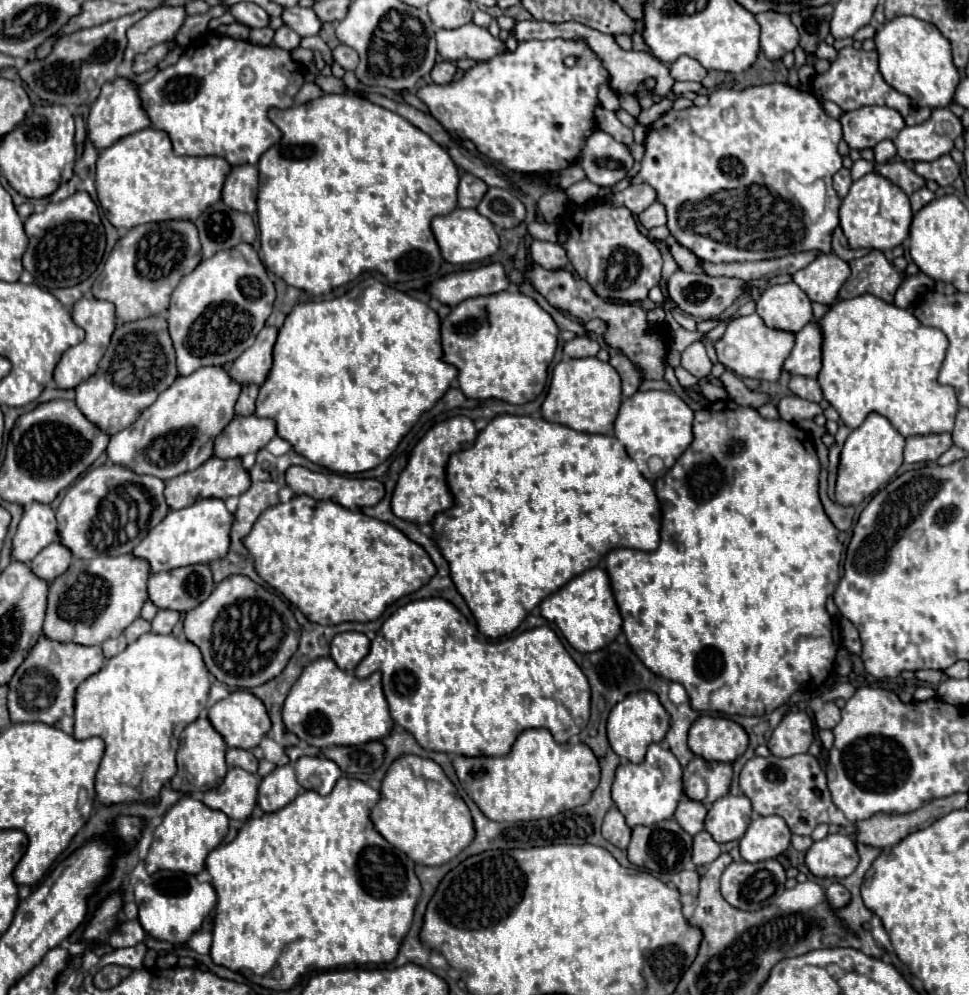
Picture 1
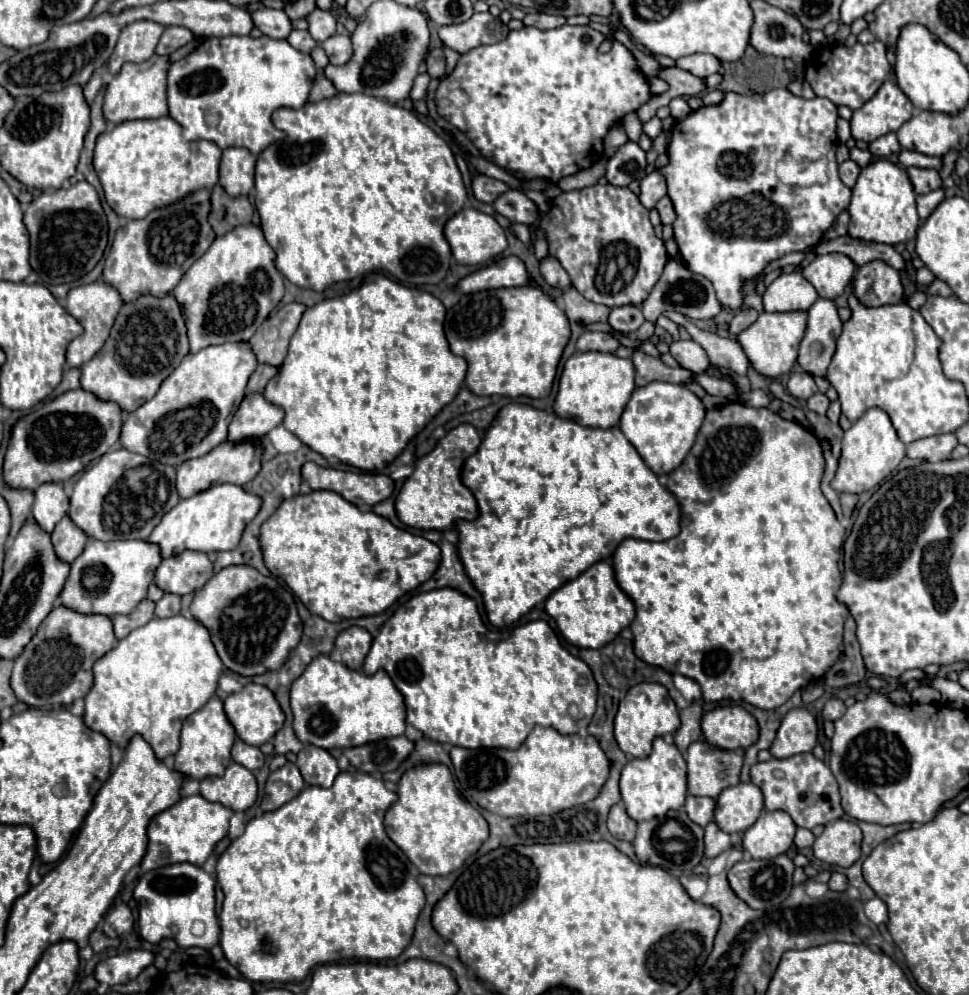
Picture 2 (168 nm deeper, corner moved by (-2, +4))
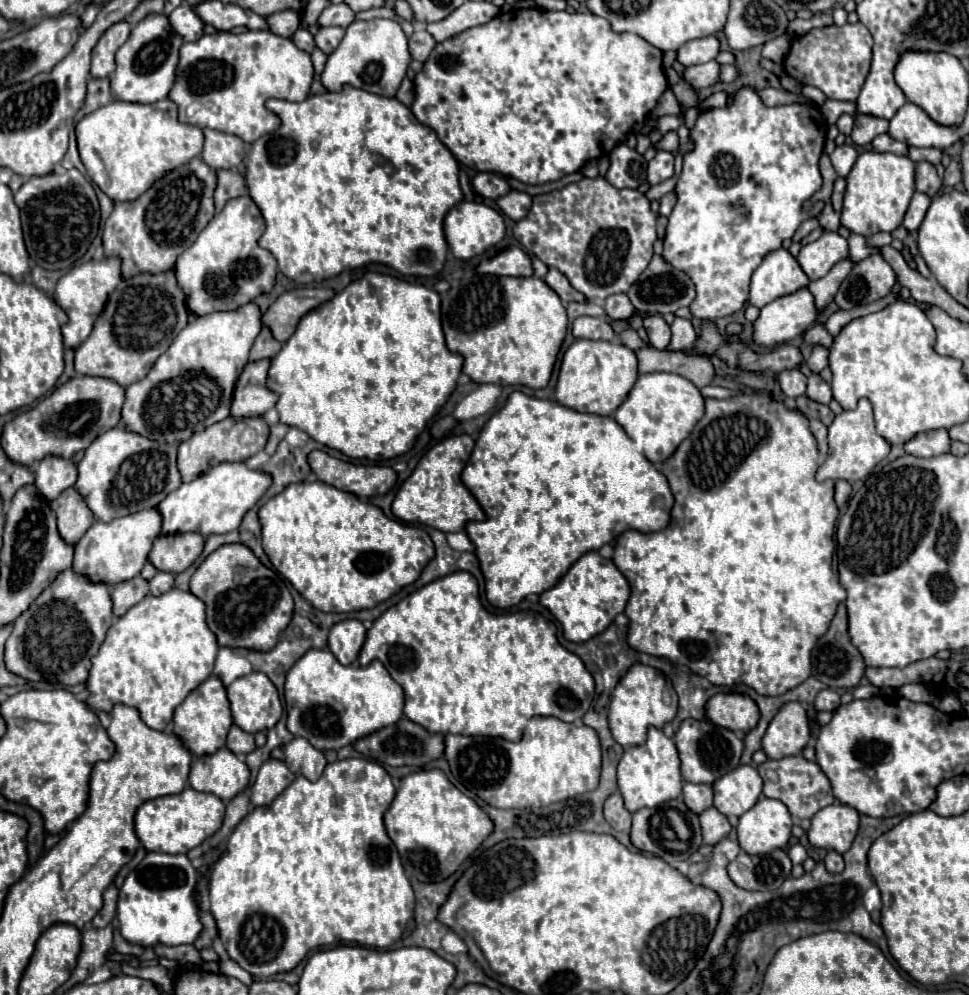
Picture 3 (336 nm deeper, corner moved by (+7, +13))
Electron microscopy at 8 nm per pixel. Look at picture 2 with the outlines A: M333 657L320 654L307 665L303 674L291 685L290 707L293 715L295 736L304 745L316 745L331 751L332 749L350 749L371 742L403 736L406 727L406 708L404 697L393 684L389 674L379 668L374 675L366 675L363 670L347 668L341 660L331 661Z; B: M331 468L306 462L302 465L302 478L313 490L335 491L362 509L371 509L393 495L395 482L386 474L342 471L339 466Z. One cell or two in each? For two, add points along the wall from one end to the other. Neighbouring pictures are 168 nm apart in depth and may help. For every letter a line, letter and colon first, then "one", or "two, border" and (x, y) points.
A: one
B: one

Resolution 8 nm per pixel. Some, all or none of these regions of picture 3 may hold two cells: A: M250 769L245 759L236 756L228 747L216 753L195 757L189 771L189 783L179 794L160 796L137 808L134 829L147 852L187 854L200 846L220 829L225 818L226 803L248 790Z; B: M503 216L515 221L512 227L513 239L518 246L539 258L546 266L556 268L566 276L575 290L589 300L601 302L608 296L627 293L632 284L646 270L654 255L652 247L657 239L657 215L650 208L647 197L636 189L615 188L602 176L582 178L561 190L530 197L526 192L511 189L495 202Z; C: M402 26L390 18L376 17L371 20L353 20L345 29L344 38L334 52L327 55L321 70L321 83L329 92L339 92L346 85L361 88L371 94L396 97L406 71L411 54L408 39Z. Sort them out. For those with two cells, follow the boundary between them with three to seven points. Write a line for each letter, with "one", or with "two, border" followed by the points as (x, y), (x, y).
A: two, border (188, 785), (199, 791), (213, 793), (225, 803)
B: two, border (533, 198), (527, 214), (515, 221)
C: one

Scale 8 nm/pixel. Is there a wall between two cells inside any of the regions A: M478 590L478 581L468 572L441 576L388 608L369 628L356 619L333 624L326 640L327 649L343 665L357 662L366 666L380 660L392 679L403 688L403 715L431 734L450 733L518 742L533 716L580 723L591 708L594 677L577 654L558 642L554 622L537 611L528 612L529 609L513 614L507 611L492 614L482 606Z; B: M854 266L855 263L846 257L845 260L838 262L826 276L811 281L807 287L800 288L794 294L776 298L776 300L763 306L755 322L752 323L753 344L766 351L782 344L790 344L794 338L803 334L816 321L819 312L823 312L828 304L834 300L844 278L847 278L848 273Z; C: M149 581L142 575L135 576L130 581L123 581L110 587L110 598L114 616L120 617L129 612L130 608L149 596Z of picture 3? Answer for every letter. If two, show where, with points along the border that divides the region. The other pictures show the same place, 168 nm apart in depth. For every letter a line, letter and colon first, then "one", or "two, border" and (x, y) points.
A: two, border (368, 628), (361, 645), (356, 661)
B: two, border (807, 286), (808, 291), (813, 297), (815, 310), (818, 313)
C: one

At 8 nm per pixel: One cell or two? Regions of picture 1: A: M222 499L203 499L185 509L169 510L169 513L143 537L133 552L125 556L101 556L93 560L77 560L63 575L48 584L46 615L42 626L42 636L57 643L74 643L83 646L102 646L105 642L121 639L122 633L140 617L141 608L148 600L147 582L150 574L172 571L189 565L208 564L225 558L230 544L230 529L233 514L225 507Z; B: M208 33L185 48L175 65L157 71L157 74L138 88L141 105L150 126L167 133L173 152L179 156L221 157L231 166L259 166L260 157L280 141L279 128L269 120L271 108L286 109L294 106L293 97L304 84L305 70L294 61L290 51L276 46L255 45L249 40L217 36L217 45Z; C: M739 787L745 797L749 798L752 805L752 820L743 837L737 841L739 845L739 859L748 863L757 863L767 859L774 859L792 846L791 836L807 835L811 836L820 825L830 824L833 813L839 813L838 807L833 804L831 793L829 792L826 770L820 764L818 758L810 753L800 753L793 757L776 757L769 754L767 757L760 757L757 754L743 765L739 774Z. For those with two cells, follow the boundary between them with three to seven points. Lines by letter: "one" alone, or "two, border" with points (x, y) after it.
A: two, border (130, 554), (137, 559), (144, 559), (148, 563), (150, 573)
B: one
C: two, border (753, 815), (777, 814), (784, 820), (791, 834)

